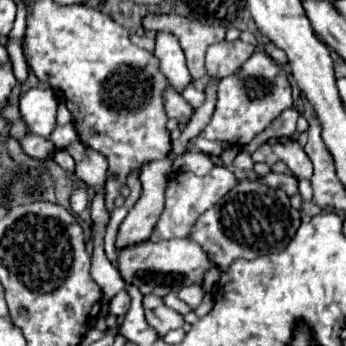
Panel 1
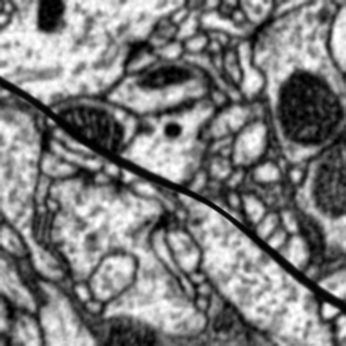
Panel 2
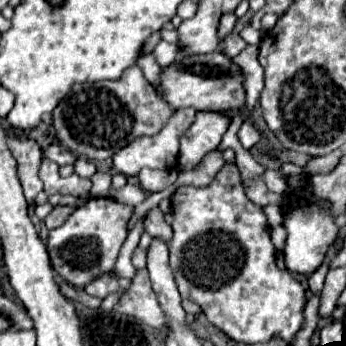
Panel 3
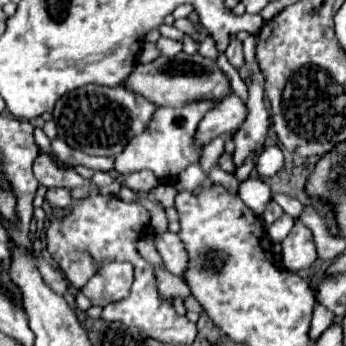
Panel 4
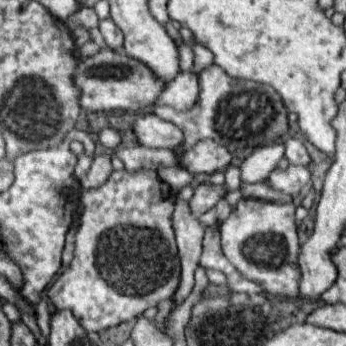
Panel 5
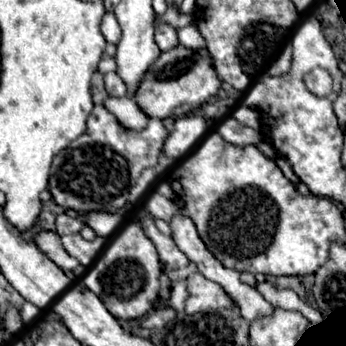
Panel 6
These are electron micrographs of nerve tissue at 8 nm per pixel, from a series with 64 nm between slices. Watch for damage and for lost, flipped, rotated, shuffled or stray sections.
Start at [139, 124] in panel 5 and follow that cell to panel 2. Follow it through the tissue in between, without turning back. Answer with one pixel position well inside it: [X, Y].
[228, 121]

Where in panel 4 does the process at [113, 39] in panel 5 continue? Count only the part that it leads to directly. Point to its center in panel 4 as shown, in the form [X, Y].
[235, 52]

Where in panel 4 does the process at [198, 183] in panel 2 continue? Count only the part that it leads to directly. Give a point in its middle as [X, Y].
[210, 155]

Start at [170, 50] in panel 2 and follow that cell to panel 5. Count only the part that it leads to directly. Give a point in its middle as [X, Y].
[185, 54]

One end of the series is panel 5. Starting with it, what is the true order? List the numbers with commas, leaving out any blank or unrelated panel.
5, 6, 3, 1, 4, 2

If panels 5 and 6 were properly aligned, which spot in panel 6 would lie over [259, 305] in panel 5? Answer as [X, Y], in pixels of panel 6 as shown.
[159, 326]

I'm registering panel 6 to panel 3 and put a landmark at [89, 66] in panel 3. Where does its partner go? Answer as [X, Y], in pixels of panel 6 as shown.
[58, 133]

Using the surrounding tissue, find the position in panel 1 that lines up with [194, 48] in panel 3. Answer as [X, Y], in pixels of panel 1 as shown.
[162, 299]

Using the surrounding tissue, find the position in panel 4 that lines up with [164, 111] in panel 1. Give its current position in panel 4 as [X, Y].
[177, 236]

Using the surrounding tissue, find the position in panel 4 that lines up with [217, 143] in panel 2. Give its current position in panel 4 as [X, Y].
[222, 137]

